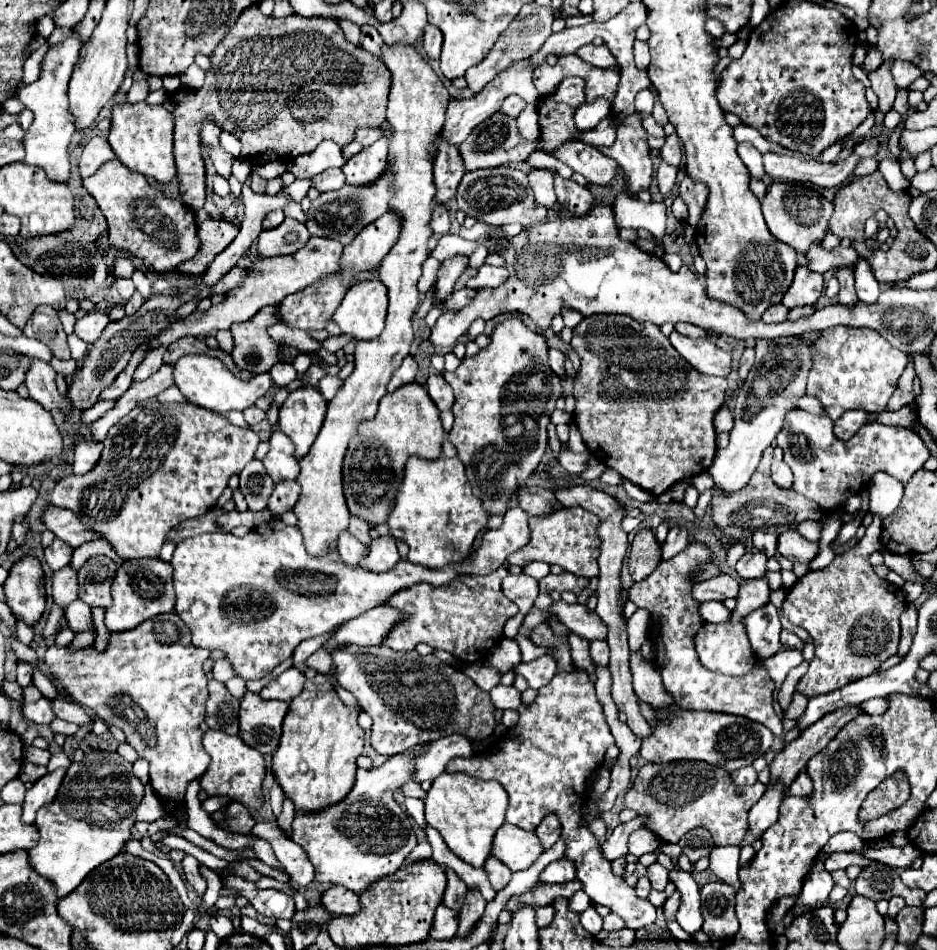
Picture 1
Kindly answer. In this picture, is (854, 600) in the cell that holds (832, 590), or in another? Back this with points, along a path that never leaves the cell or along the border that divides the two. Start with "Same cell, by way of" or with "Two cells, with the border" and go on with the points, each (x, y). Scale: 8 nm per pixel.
Same cell, by way of (844, 594)

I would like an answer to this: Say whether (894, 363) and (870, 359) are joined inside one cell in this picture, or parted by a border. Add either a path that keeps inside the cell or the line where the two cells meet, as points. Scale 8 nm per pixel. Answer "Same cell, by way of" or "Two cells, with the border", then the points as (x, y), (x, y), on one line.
Same cell, by way of (882, 362)

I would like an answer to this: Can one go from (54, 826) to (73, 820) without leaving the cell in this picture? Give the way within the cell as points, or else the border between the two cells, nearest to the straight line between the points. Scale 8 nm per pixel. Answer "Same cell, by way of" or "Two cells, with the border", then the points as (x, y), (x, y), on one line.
Same cell, by way of (57, 828)

